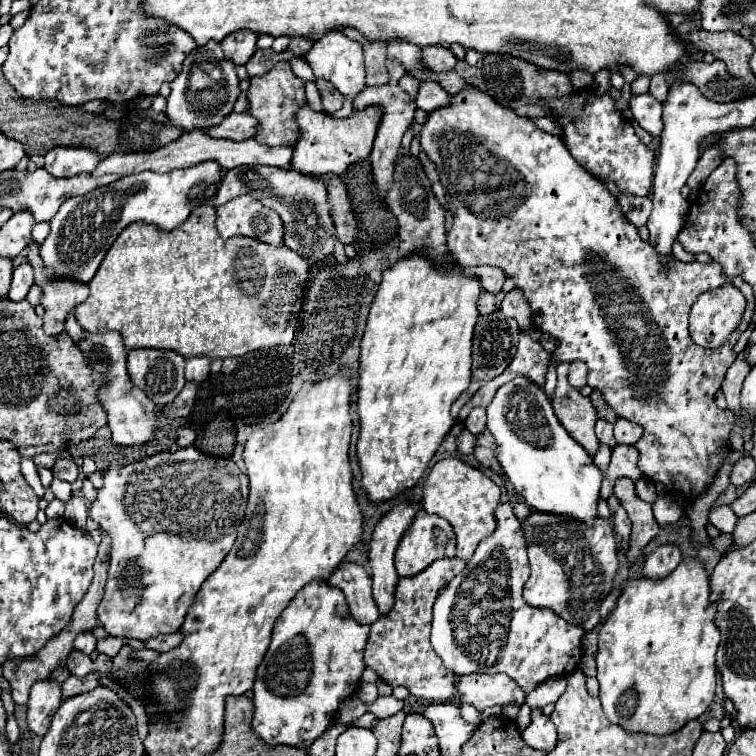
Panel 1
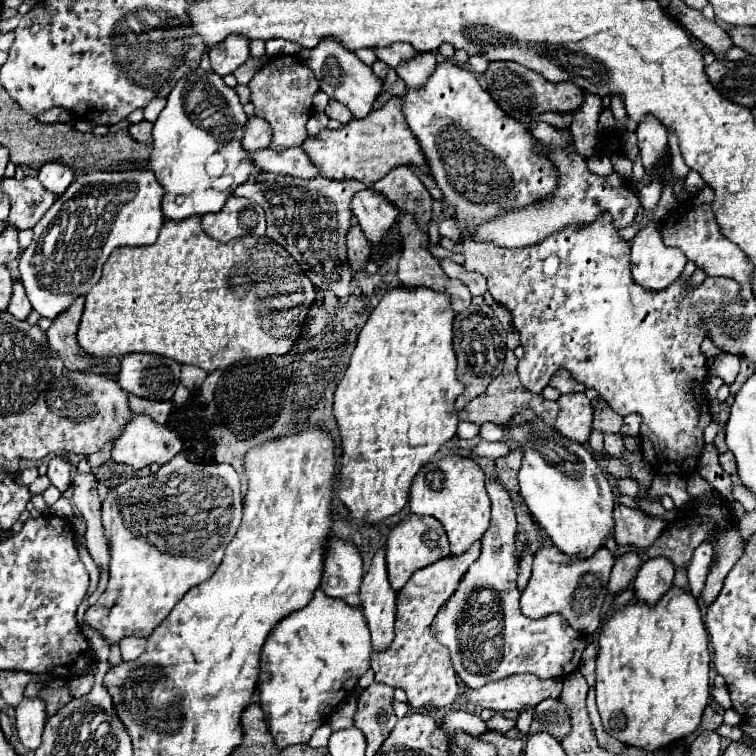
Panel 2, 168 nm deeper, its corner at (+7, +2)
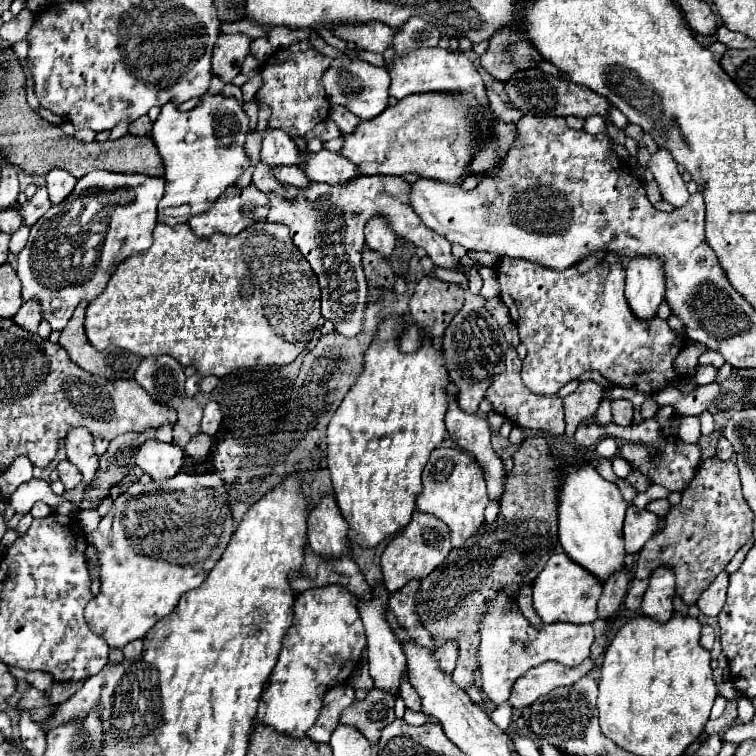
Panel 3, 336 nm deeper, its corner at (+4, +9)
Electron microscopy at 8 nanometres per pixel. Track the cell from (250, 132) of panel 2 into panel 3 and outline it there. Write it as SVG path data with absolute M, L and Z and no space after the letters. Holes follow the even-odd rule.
M269 130L263 138L261 160L271 166L303 166L305 156L299 146L283 132L283 130Z

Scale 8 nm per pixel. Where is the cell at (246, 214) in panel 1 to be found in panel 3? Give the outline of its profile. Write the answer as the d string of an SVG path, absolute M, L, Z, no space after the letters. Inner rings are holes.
M227 188L223 196L213 204L209 212L191 216L187 222L197 236L221 234L239 234L255 222L263 222L269 212L269 198L263 196L257 188Z

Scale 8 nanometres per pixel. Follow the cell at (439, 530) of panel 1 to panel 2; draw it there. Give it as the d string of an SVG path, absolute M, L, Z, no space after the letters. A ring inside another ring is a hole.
M414 513L406 515L404 521L392 529L386 541L386 567L390 585L394 587L394 591L400 591L400 587L404 587L404 583L414 575L414 571L448 555L450 555L448 539L440 521L428 515L414 515Z

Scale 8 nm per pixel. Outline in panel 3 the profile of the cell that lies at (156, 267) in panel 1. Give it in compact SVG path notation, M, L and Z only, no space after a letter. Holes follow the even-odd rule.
M257 222L239 232L237 236L227 236L227 234L213 234L209 238L199 238L191 232L187 224L181 226L167 226L167 224L157 224L153 232L153 246L147 252L139 252L131 258L127 258L119 268L115 270L115 276L111 276L111 284L107 284L103 296L97 296L91 300L87 306L87 316L85 316L85 332L89 342L97 350L105 350L107 346L121 346L141 358L145 356L163 356L169 354L173 356L181 366L193 366L201 376L227 376L231 372L237 372L239 368L255 368L255 366L285 366L291 364L311 342L313 332L319 326L321 318L321 290L317 284L317 276L311 270L309 262L305 260L303 254L299 254L299 248L293 244L289 228L285 224L275 224L275 222Z

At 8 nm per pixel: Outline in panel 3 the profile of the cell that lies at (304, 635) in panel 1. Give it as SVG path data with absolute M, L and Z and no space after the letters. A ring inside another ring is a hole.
M343 586L311 588L297 596L293 624L283 636L277 664L269 676L255 726L265 724L287 732L289 736L303 736L315 724L323 696L335 684L341 684L357 666L365 648L365 626L361 622L357 600Z

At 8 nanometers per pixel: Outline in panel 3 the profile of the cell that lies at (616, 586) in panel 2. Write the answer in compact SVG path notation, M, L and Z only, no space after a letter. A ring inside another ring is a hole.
M619 570L615 576L611 576L611 580L607 580L607 584L603 584L603 594L597 604L599 618L607 620L619 610L625 594L627 594L629 582L631 582L631 572Z

